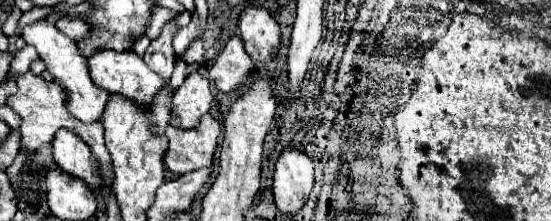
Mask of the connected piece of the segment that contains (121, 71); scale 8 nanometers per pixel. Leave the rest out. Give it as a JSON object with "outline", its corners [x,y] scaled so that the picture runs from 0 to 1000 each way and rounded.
{"outline":[[[187,217],[187,226],[172,226],[165,253],[162,253],[162,335],[165,335],[165,362],[172,371],[172,389],[180,398],[191,398],[194,416],[201,425],[223,425],[230,443],[241,443],[245,462],[252,471],[270,471],[281,434],[281,416],[289,416],[289,398],[296,389],[296,353],[289,353],[263,281],[252,244],[245,244],[241,226],[223,226],[223,235],[212,235],[212,226],[201,226],[201,217]]]}

